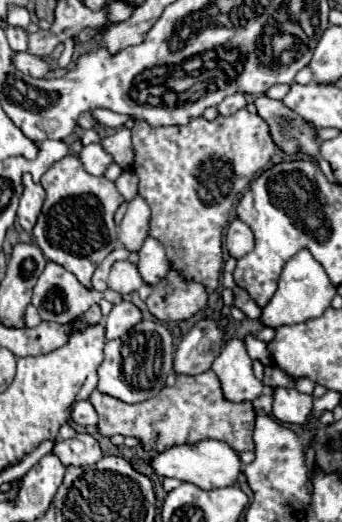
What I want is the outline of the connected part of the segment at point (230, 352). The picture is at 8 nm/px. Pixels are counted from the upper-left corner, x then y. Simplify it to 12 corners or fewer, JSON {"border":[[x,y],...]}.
{"border":[[229,339],[211,367],[223,395],[253,401],[263,383],[241,339]]}

